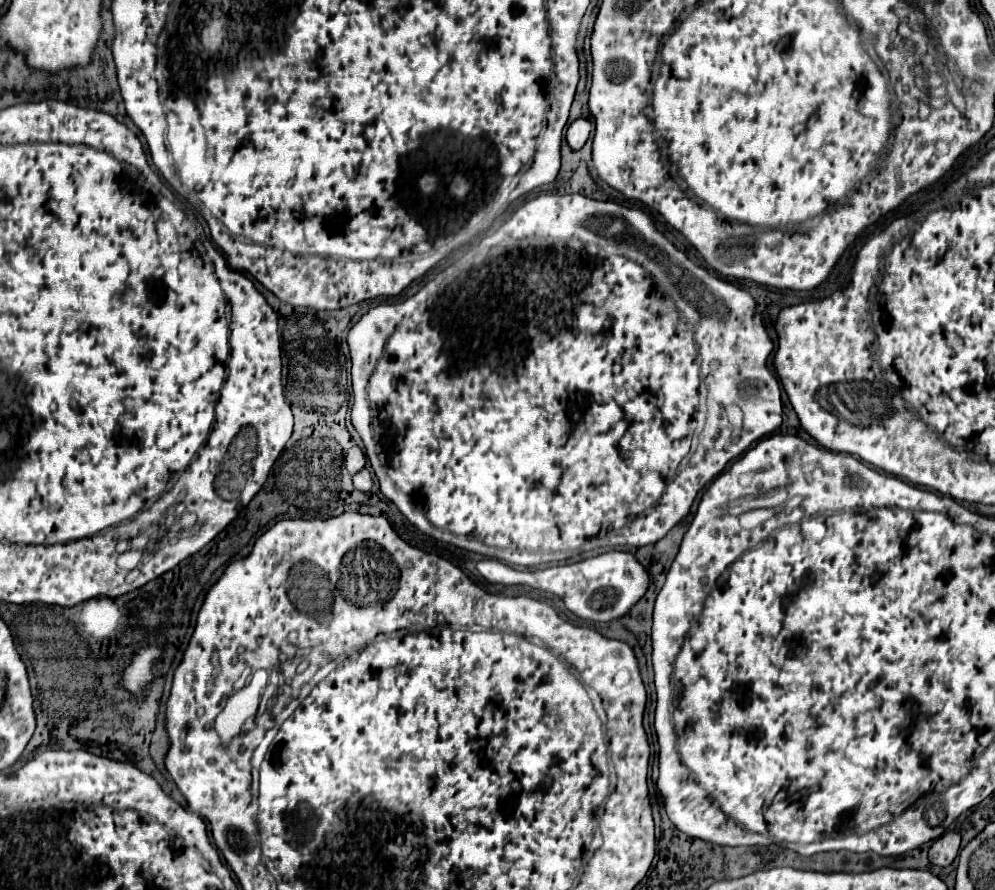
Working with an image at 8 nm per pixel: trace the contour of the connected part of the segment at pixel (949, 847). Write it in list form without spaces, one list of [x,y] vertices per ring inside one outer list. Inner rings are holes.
[[[946,832],[942,834],[932,846],[930,846],[930,862],[936,866],[950,866],[960,850],[960,834],[958,832]]]

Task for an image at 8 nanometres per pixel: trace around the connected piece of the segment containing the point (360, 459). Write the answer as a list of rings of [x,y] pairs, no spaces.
[[[354,446],[354,448],[350,448],[350,450],[346,452],[344,462],[346,462],[346,470],[348,470],[350,474],[356,474],[356,472],[360,472],[360,470],[364,468],[366,456],[364,456],[364,452],[362,452],[358,446]]]

